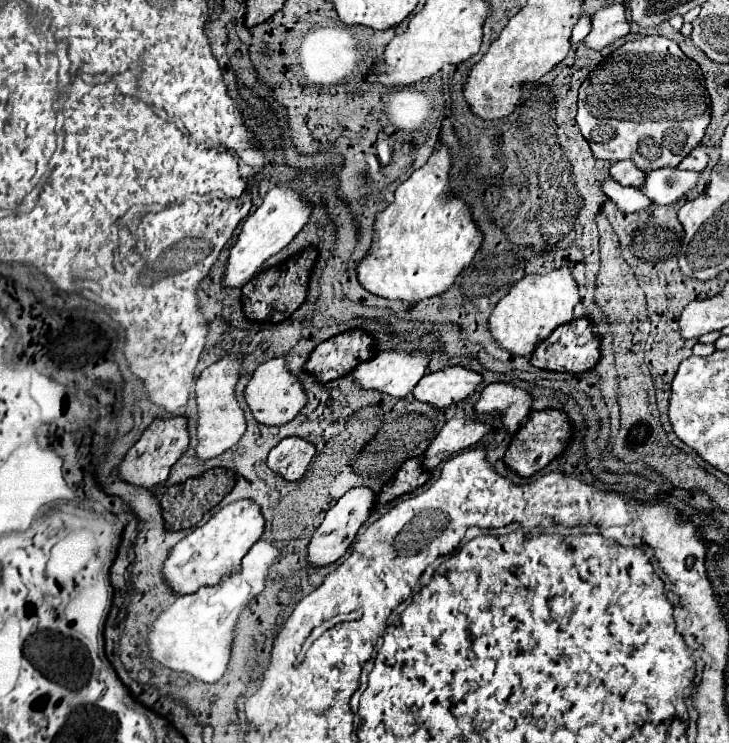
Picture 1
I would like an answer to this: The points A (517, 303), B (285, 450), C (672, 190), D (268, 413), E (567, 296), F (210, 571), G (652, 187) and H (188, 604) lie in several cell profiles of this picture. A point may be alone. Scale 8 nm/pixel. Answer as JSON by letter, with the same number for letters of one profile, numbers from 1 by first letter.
{"A":1,"B":2,"C":3,"D":4,"E":1,"F":5,"G":3,"H":6}

